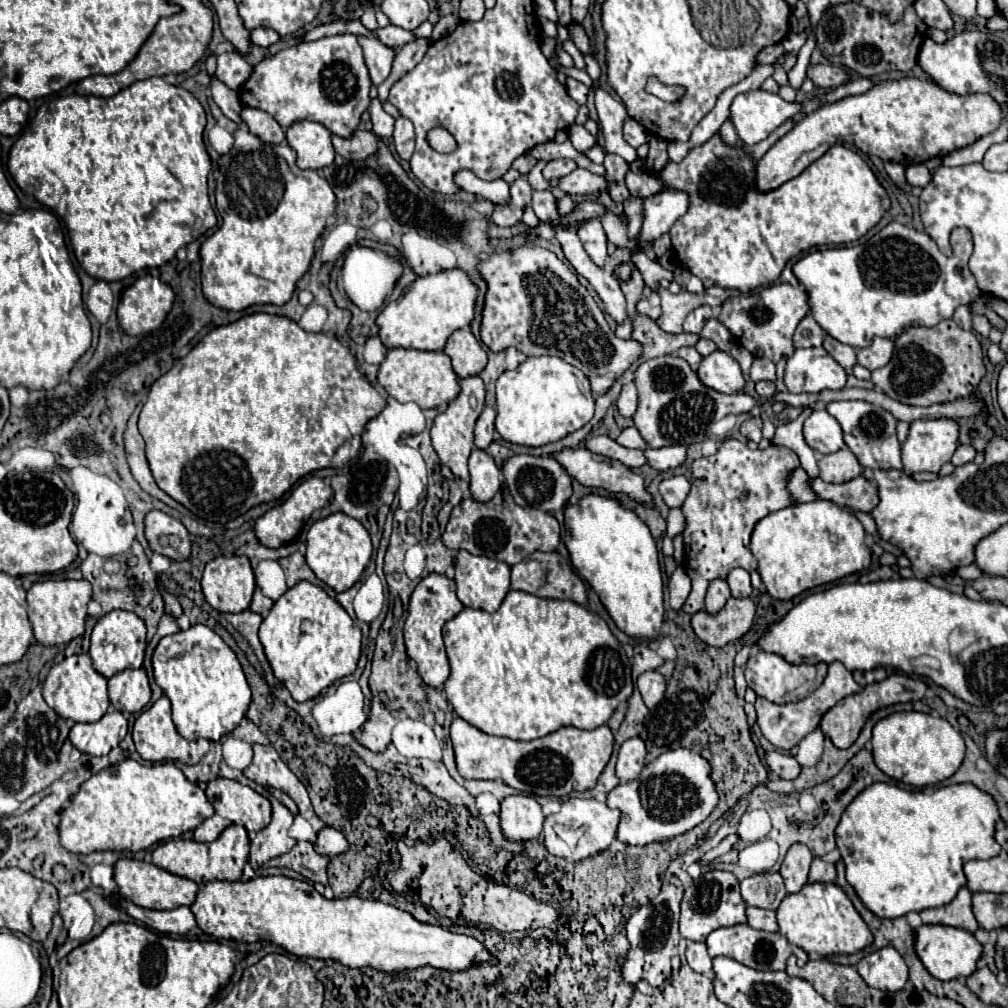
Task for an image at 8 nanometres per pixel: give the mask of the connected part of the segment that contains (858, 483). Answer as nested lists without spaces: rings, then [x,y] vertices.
[[[855,477],[839,485],[825,483],[821,479],[811,479],[811,489],[815,491],[817,499],[827,499],[841,507],[849,507],[863,513],[869,513],[879,501],[875,483],[867,481],[865,477]]]

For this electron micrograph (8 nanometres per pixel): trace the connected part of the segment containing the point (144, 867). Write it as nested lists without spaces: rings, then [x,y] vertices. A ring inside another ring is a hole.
[[[119,859],[115,863],[115,881],[119,887],[119,893],[145,909],[177,909],[181,905],[191,905],[197,897],[199,885],[187,877],[179,877],[173,875],[153,863],[145,863],[145,861],[137,861],[137,859]]]

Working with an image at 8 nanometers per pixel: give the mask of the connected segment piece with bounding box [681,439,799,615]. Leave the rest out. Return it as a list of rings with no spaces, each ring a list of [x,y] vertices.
[[[725,439],[715,455],[693,463],[695,481],[681,507],[685,515],[683,569],[691,579],[691,593],[681,607],[685,613],[693,615],[703,609],[705,591],[713,579],[727,579],[735,567],[757,569],[749,549],[753,525],[765,515],[793,505],[785,491],[785,481],[795,467],[799,467],[799,459],[791,449],[769,445],[763,451],[751,451],[737,439]]]

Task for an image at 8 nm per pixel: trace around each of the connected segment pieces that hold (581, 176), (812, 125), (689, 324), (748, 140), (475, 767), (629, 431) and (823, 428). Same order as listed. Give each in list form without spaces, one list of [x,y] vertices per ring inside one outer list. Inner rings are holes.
[[[575,169],[571,175],[565,175],[559,179],[557,189],[561,189],[567,195],[577,195],[577,193],[595,193],[595,191],[607,191],[607,183],[603,177],[593,175],[587,169]]]
[[[903,77],[879,81],[867,93],[825,103],[795,123],[795,127],[757,161],[757,185],[761,191],[783,185],[817,161],[837,141],[857,141],[857,149],[863,153],[901,165],[905,165],[905,161],[907,165],[925,163],[937,155],[945,157],[995,131],[1001,123],[1003,109],[1005,107],[999,107],[987,93],[955,95],[939,87],[933,79]]]
[[[703,305],[703,307],[697,307],[695,311],[691,311],[691,315],[687,315],[685,319],[685,325],[683,325],[683,331],[687,333],[701,333],[701,329],[705,327],[707,319],[711,317],[711,307]]]
[[[763,89],[741,93],[731,103],[731,119],[745,145],[755,145],[767,139],[771,131],[793,119],[799,111],[801,105],[797,101],[789,103],[777,93],[767,93]]]
[[[461,717],[451,723],[451,743],[455,749],[457,771],[465,779],[501,779],[509,787],[529,795],[565,797],[593,789],[613,751],[613,733],[607,725],[593,731],[561,727],[533,741],[513,741],[479,731]]]
[[[627,427],[621,431],[621,435],[617,437],[617,443],[623,445],[623,447],[629,447],[629,449],[647,449],[647,443],[643,441],[643,437],[639,435],[639,431],[635,427]]]
[[[813,409],[813,413],[805,419],[803,437],[813,451],[819,451],[823,455],[845,447],[839,423],[825,409]]]

